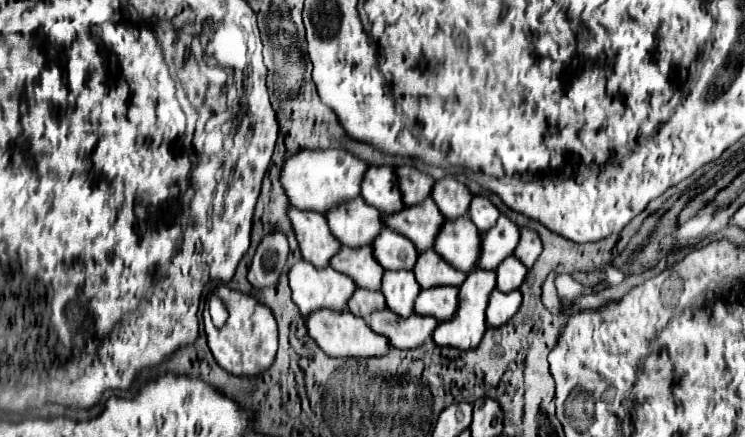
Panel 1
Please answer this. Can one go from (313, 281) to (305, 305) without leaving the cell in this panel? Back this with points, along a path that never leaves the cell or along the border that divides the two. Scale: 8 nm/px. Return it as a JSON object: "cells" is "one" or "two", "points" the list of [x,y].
{"cells":"one","points":[[305,304]]}

